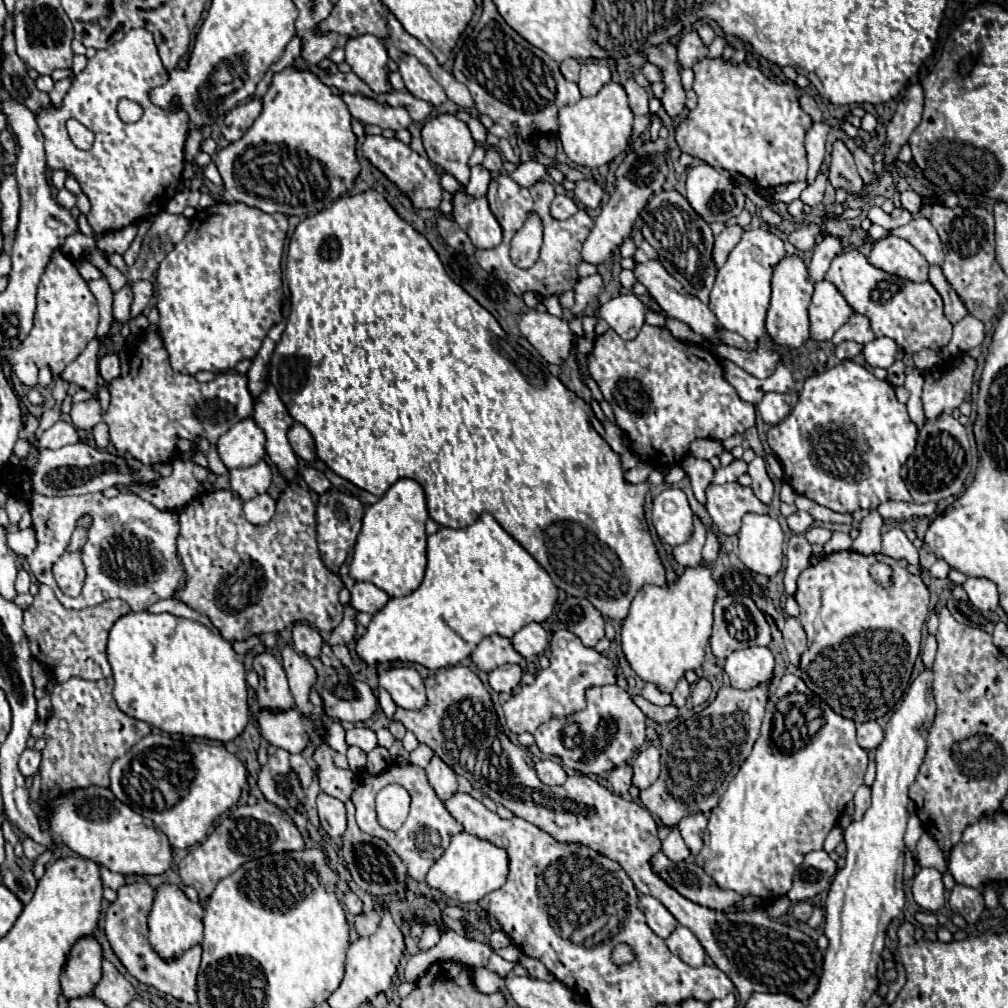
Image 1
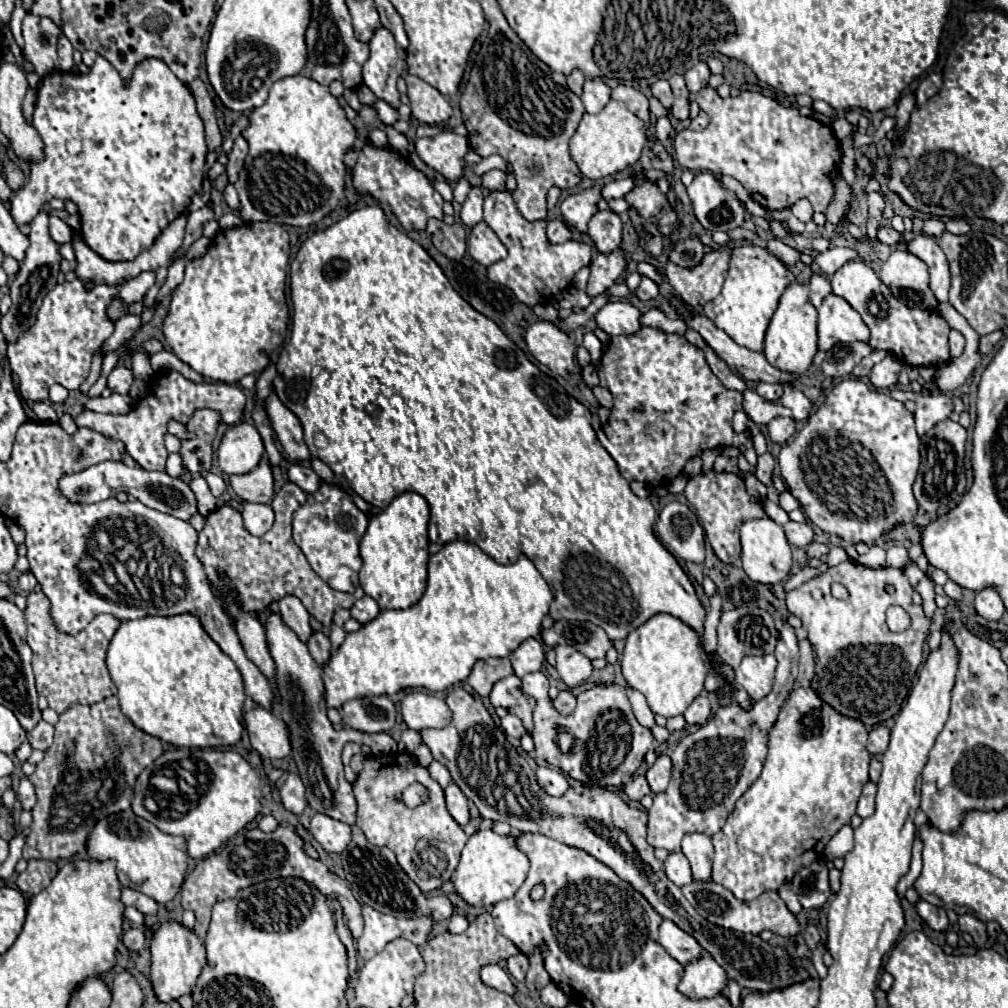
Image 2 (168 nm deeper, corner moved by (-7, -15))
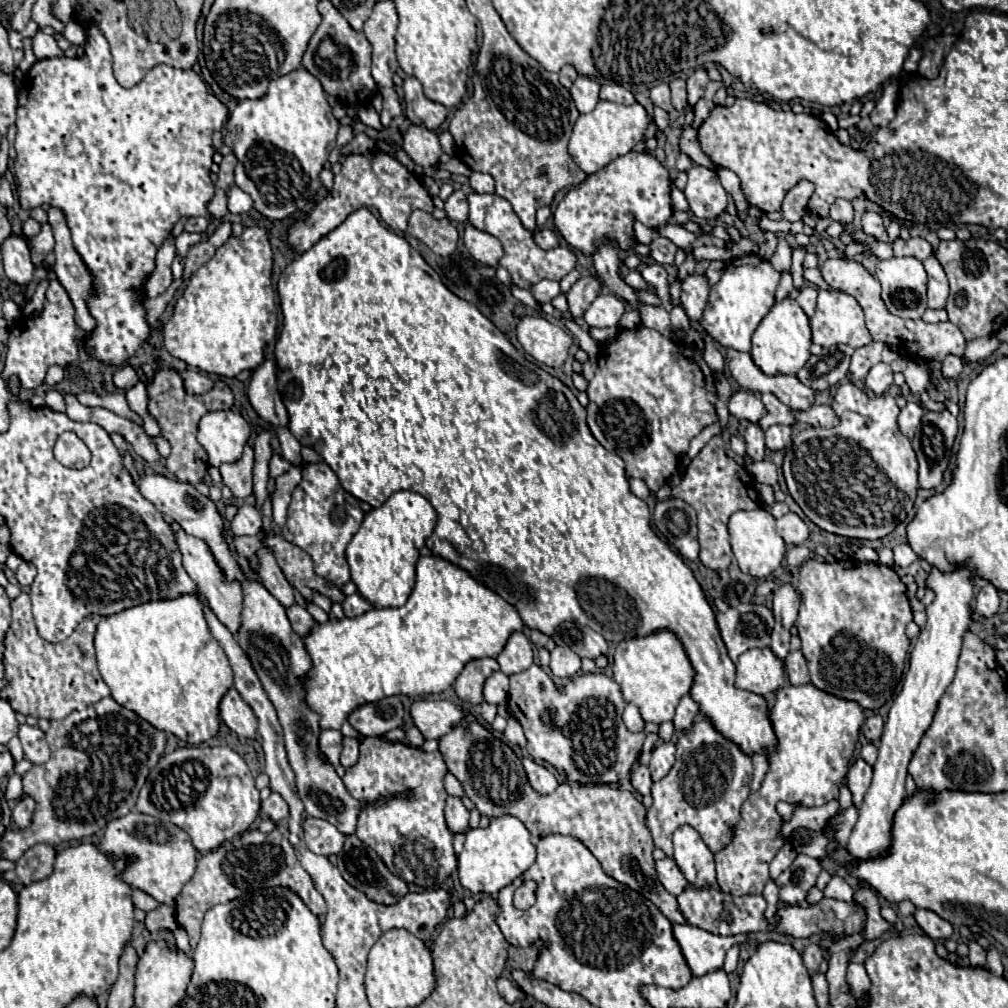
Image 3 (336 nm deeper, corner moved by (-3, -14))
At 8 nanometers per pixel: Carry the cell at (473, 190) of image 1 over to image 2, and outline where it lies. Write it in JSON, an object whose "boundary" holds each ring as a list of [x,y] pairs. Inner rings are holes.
{"boundary":[[[472,188],[468,192],[466,202],[460,208],[460,220],[466,226],[474,226],[478,222],[482,222],[482,202],[484,202],[484,194],[480,188]]]}

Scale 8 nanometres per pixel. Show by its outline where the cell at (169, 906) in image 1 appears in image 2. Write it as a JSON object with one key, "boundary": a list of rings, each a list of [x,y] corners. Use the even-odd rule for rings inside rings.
{"boundary":[[[170,920],[160,924],[160,928],[150,940],[150,984],[160,1002],[170,1004],[180,996],[190,994],[204,964],[206,964],[204,944],[196,938],[192,930]]]}

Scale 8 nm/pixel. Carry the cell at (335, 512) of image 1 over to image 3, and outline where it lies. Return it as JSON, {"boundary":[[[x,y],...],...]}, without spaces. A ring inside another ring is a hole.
{"boundary":[[[314,463],[302,467],[302,483],[292,493],[292,501],[288,505],[288,521],[282,527],[282,535],[286,541],[298,545],[304,551],[316,545],[318,551],[308,551],[314,561],[316,575],[338,587],[344,587],[350,581],[346,545],[358,531],[362,519],[364,511],[360,509],[358,499],[342,489],[338,477],[326,463]]]}

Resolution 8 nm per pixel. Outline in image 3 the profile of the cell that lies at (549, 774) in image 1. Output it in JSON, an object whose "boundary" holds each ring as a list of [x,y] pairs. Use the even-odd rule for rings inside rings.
{"boundary":[[[528,757],[522,761],[522,765],[524,765],[524,769],[526,769],[526,775],[528,775],[530,785],[532,785],[540,795],[548,795],[548,793],[552,793],[552,791],[558,787],[556,777],[554,777],[546,767],[534,763],[534,761],[528,759]]]}

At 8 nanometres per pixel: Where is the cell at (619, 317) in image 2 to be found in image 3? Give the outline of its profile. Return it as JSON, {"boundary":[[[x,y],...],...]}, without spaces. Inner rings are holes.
{"boundary":[[[598,295],[584,313],[584,321],[590,327],[618,327],[620,317],[626,311],[626,303],[616,295]]]}

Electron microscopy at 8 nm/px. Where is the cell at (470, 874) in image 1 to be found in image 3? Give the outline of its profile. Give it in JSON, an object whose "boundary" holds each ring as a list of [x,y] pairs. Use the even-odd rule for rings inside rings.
{"boundary":[[[512,815],[492,819],[486,829],[468,829],[464,849],[458,855],[458,879],[470,893],[496,895],[520,877],[536,859],[536,847],[530,843],[530,833]]]}

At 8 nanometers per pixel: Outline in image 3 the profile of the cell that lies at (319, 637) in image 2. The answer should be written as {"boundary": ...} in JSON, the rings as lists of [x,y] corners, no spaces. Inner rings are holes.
{"boundary":[[[292,605],[290,609],[286,609],[286,613],[288,613],[288,619],[290,619],[290,623],[292,623],[292,629],[304,639],[312,629],[314,629],[314,625],[316,625],[316,621],[312,619],[312,615],[306,611],[306,607],[302,607],[302,605]]]}

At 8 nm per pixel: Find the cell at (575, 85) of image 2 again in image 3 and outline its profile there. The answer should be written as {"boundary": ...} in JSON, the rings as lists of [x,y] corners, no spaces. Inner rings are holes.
{"boundary":[[[564,65],[564,67],[562,67],[562,71],[560,71],[560,83],[562,83],[566,89],[572,87],[572,83],[576,81],[576,77],[578,77],[578,73],[576,73],[576,69],[574,69],[572,65]]]}

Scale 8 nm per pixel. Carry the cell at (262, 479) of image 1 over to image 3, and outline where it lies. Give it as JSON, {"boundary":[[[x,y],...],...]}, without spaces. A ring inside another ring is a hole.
{"boundary":[[[246,445],[246,451],[238,463],[224,463],[220,467],[224,485],[232,491],[234,497],[244,499],[254,493],[254,481],[252,481],[252,469],[254,469],[254,451],[250,445]]]}

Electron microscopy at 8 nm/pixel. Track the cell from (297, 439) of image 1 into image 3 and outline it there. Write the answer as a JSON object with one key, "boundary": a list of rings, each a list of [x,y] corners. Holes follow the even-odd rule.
{"boundary":[[[268,359],[258,367],[248,385],[248,399],[256,413],[270,425],[274,431],[280,427],[288,427],[288,411],[276,389],[276,367],[274,361]]]}

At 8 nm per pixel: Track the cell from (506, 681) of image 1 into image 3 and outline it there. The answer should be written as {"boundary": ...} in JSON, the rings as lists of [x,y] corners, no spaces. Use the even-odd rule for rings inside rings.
{"boundary":[[[502,671],[490,675],[484,683],[484,699],[492,705],[504,705],[508,701],[508,677]]]}

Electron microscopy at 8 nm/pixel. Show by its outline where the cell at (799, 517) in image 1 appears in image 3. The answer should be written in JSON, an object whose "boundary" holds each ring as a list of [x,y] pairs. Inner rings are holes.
{"boundary":[[[788,513],[780,519],[776,519],[776,531],[790,547],[800,545],[808,539],[808,527],[796,513]]]}

